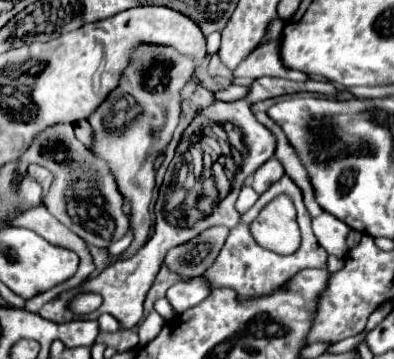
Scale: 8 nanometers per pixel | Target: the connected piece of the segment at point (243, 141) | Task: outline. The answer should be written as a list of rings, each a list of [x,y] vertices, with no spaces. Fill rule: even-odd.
[[[263,77],[251,85],[251,93],[247,97],[234,102],[215,101],[211,103],[209,111],[197,111],[195,119],[183,131],[181,141],[175,149],[175,157],[167,167],[163,179],[163,185],[167,185],[167,193],[159,193],[155,201],[155,229],[151,239],[145,243],[145,247],[133,259],[118,260],[115,265],[103,269],[95,279],[43,305],[41,315],[47,317],[49,321],[71,321],[71,319],[97,319],[99,315],[109,313],[119,321],[123,329],[137,327],[143,321],[145,295],[163,263],[167,249],[197,237],[199,233],[203,233],[213,225],[225,225],[229,229],[239,225],[241,213],[235,209],[235,201],[239,197],[241,185],[267,159],[273,157],[277,147],[275,135],[255,119],[251,106],[262,100],[289,95],[289,93],[305,93],[305,91],[329,95],[335,93],[335,87],[331,83],[319,83],[313,79],[305,83],[295,83],[289,79]],[[219,131],[221,133],[227,131],[229,137],[227,139],[219,137],[221,141],[217,139],[211,141],[211,135],[217,135]],[[83,291],[99,293],[103,297],[101,307],[89,315],[77,315],[69,309],[71,299]]]

